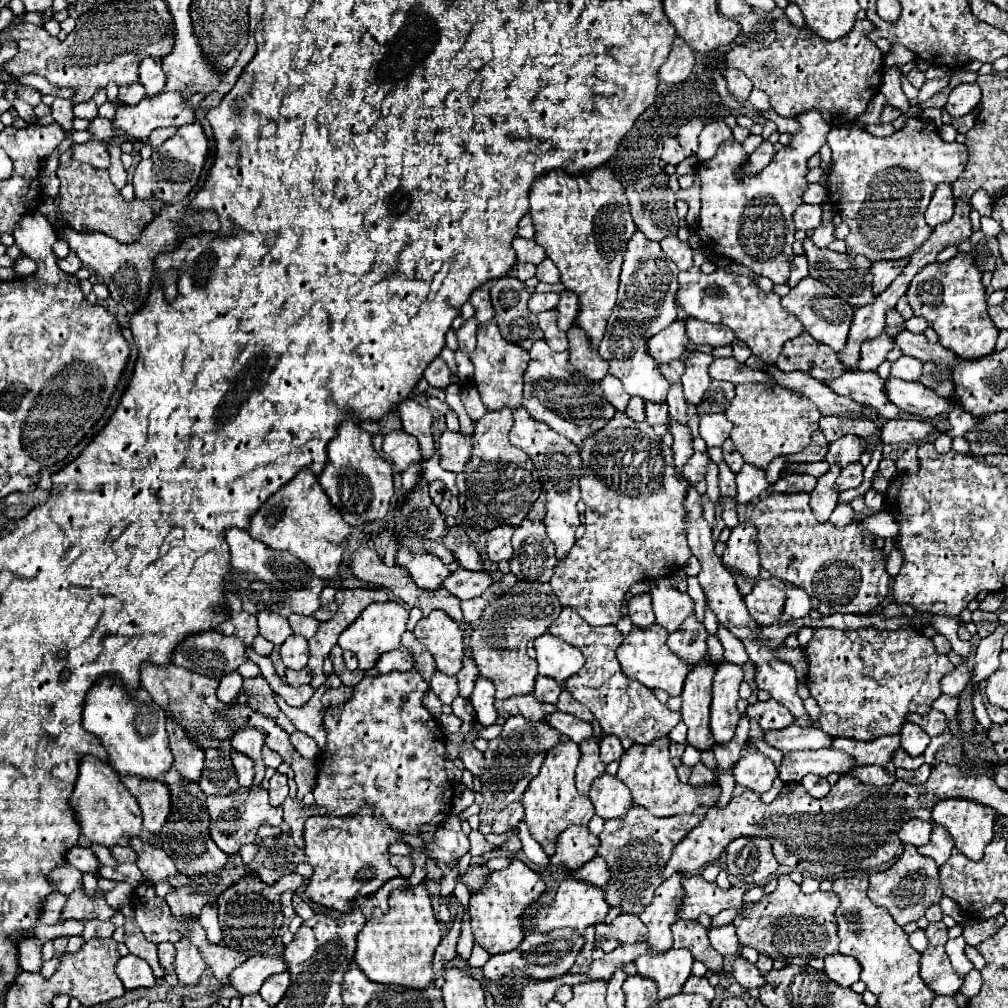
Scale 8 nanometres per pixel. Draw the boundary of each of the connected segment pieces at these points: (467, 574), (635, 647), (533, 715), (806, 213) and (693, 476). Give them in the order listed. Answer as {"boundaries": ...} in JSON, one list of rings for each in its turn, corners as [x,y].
{"boundaries":[[[[459,567],[441,585],[459,599],[473,599],[483,595],[491,587],[491,577],[485,571],[469,571]]],[[[651,625],[647,629],[635,629],[623,639],[621,647],[617,649],[617,659],[621,663],[623,673],[629,679],[635,679],[639,683],[643,683],[649,689],[663,689],[669,695],[681,695],[681,685],[685,683],[687,673],[695,667],[687,661],[683,661],[681,657],[677,657],[669,647],[667,647],[667,635],[665,629],[661,629],[661,625]]],[[[533,693],[517,695],[517,697],[511,697],[511,699],[505,699],[505,701],[497,701],[495,707],[497,707],[497,709],[505,709],[505,711],[511,713],[511,715],[529,717],[529,719],[533,719],[533,721],[539,721],[541,717],[545,717],[545,713],[557,711],[555,705],[539,703]]],[[[801,205],[795,213],[793,213],[793,221],[797,229],[803,231],[811,231],[821,223],[821,213],[823,209],[819,205]]],[[[695,451],[681,469],[681,475],[685,477],[685,481],[689,481],[691,485],[703,481],[705,479],[705,469],[707,469],[707,459],[709,459],[707,453]]]]}

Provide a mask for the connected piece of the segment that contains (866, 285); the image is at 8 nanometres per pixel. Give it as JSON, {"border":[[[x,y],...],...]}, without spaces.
{"border":[[[807,237],[803,241],[803,247],[805,247],[805,255],[807,255],[807,261],[809,261],[809,275],[813,275],[815,279],[823,281],[825,285],[829,285],[841,299],[845,299],[851,307],[861,307],[861,305],[871,305],[875,301],[875,293],[871,291],[871,281],[873,281],[873,275],[871,275],[871,261],[863,255],[857,255],[857,257],[851,257],[847,253],[835,253],[835,251],[829,251],[829,249],[819,249],[811,243],[811,239]]]}

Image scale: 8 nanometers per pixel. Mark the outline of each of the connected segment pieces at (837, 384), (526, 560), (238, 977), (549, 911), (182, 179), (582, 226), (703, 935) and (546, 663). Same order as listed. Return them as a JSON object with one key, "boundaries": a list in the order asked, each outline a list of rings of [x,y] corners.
{"boundaries":[[[[857,371],[857,373],[843,373],[831,381],[825,381],[825,385],[837,393],[851,397],[857,403],[875,407],[875,411],[885,419],[895,419],[899,409],[893,407],[893,403],[885,397],[885,391],[881,389],[885,381],[875,371]]],[[[525,519],[513,533],[511,573],[517,579],[549,581],[557,563],[553,543],[545,535],[543,521]]],[[[255,955],[249,957],[243,965],[239,965],[231,973],[231,985],[241,993],[241,995],[251,995],[259,993],[259,987],[265,983],[267,977],[285,973],[289,967],[283,961],[281,955]]],[[[565,877],[557,889],[557,895],[555,895],[555,901],[553,905],[547,905],[543,907],[537,915],[531,915],[529,917],[529,931],[541,931],[541,933],[549,933],[553,929],[563,929],[563,927],[573,927],[577,929],[579,933],[585,931],[587,925],[595,925],[599,921],[603,921],[609,913],[611,905],[607,903],[605,899],[605,891],[591,885],[591,883],[585,883],[581,879],[575,879],[575,877]]],[[[199,121],[179,127],[175,137],[165,141],[161,147],[157,147],[153,151],[153,155],[149,159],[145,159],[137,165],[135,175],[133,175],[135,197],[137,199],[155,197],[155,199],[161,199],[163,203],[181,201],[197,185],[205,159],[207,159],[207,153],[209,153],[209,143],[207,143],[207,137],[205,137]]],[[[607,163],[591,169],[587,177],[573,177],[563,169],[555,169],[533,181],[529,205],[535,241],[561,271],[561,283],[579,295],[577,327],[587,331],[593,345],[599,345],[615,307],[627,241],[637,231],[625,189]]],[[[677,919],[671,925],[671,931],[675,937],[675,949],[689,949],[693,953],[693,959],[705,963],[709,971],[715,971],[723,965],[723,957],[709,945],[707,929],[701,927],[697,919]]],[[[543,633],[535,639],[535,651],[539,673],[553,677],[557,683],[563,683],[585,665],[585,657],[577,647],[551,633]]]]}

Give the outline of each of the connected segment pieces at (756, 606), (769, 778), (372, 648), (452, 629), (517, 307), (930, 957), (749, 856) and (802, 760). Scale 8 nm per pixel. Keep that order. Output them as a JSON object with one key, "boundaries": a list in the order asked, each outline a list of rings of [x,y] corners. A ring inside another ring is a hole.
{"boundaries":[[[[779,577],[757,579],[753,591],[745,595],[745,603],[749,613],[753,613],[753,619],[763,627],[801,619],[811,611],[809,595]]],[[[749,751],[747,755],[743,755],[733,769],[735,781],[755,793],[769,791],[777,773],[779,771],[775,763],[759,751]]],[[[395,601],[369,605],[369,609],[365,609],[365,613],[361,613],[361,617],[357,617],[357,621],[349,629],[345,629],[345,633],[341,633],[339,645],[341,645],[341,649],[349,649],[357,655],[361,671],[369,671],[375,667],[377,659],[383,653],[397,649],[401,645],[401,635],[405,633],[407,617],[409,617],[407,609]]],[[[431,611],[415,625],[413,633],[431,651],[441,673],[457,675],[461,671],[464,633],[447,613]]],[[[513,275],[495,279],[491,285],[491,301],[501,335],[523,349],[531,349],[537,339],[543,339],[543,331],[537,325],[537,317],[529,311],[527,301],[531,293],[525,283]]],[[[929,923],[925,935],[929,939],[929,945],[921,953],[921,977],[927,983],[927,987],[933,989],[937,995],[955,995],[963,985],[963,977],[951,967],[949,957],[945,953],[945,923]]],[[[739,837],[725,849],[727,869],[743,883],[765,883],[777,873],[779,863],[765,837]]],[[[839,749],[819,751],[797,751],[783,757],[783,783],[801,781],[803,775],[813,773],[827,777],[829,773],[851,773],[857,767],[855,759]]]]}

